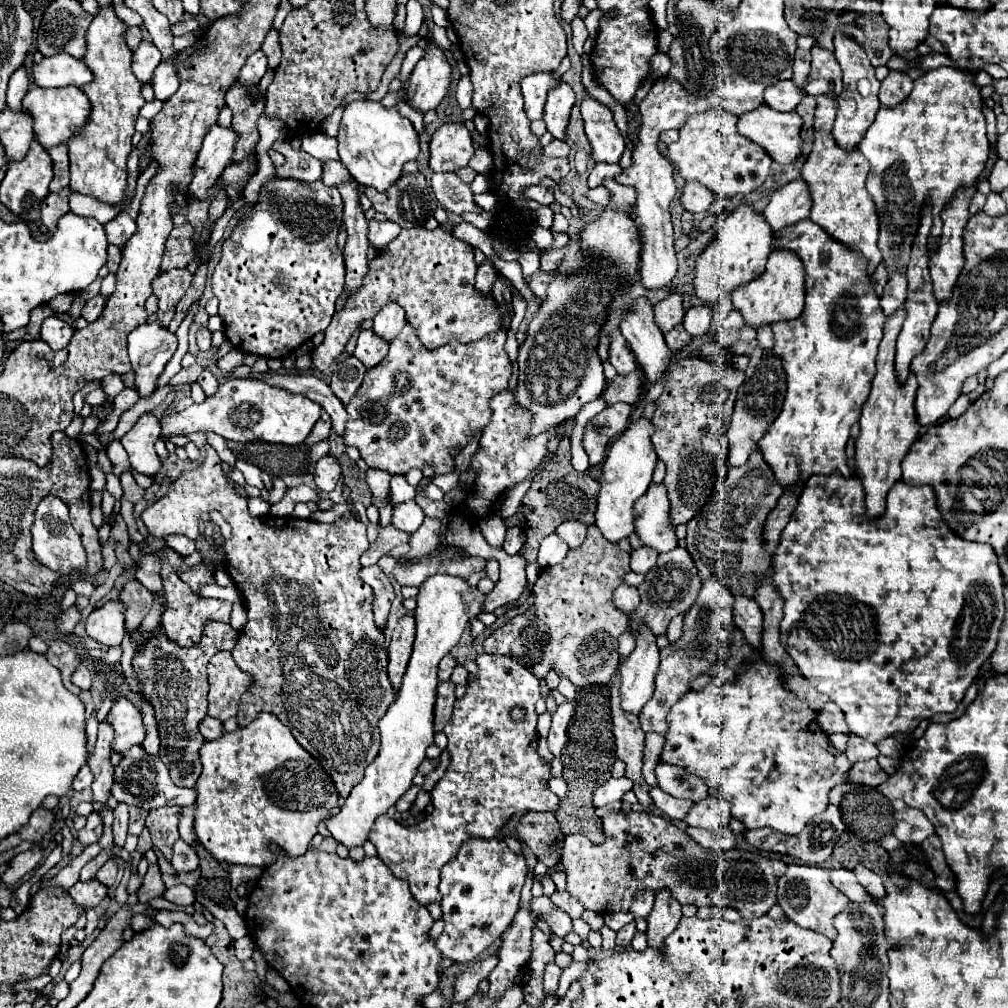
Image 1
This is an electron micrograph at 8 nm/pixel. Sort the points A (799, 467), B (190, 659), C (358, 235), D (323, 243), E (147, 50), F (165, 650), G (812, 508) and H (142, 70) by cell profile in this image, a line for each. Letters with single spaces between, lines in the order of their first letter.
A
B F
C
D
E H
G

